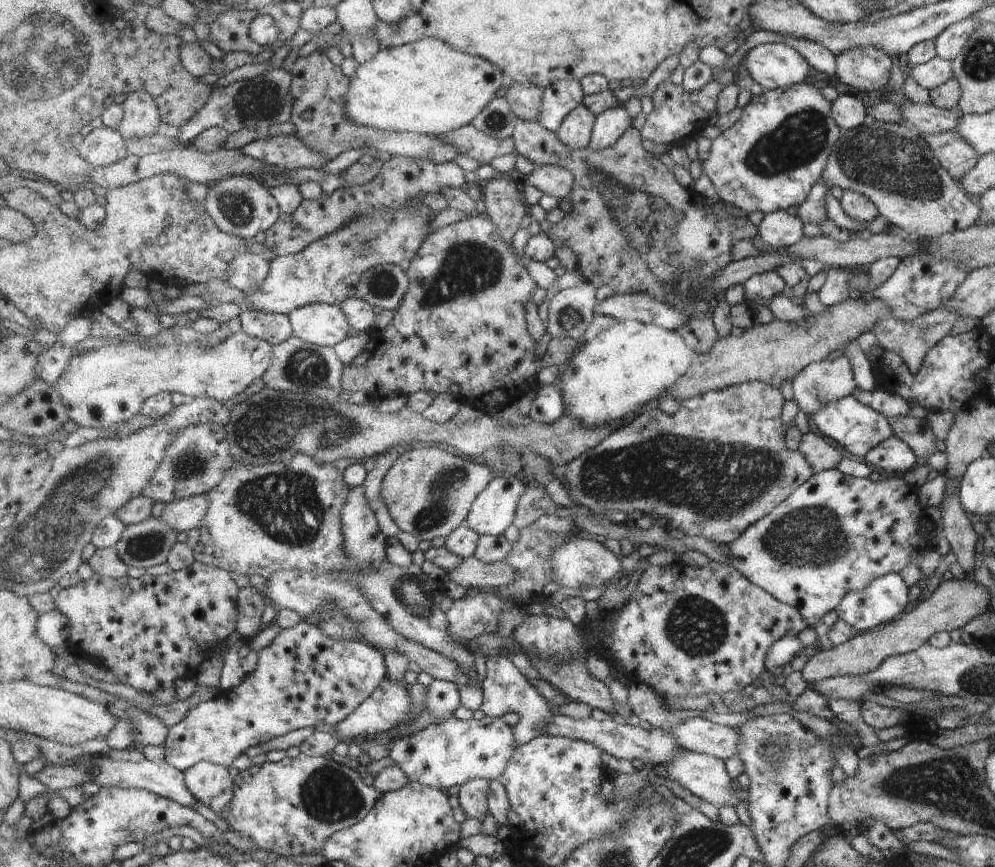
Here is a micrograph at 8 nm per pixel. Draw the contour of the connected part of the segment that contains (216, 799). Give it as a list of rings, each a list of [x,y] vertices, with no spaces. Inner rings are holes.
[[[201,761],[185,771],[185,778],[191,794],[214,812],[232,805],[234,778],[224,766]]]

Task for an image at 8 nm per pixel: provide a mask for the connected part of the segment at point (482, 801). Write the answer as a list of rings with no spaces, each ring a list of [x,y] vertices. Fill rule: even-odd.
[[[473,779],[460,786],[459,805],[471,820],[483,822],[485,814],[489,814],[489,780]]]

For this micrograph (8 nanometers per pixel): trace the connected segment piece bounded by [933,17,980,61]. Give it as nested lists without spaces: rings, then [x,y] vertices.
[[[967,17],[943,29],[941,34],[933,39],[936,56],[941,60],[953,60],[961,52],[963,45],[969,38],[969,34],[973,34],[973,30],[979,24],[979,21]]]

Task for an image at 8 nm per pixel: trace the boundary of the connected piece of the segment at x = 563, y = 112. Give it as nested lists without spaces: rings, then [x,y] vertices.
[[[559,81],[545,89],[539,122],[556,133],[565,118],[584,102],[585,92],[580,81]]]

